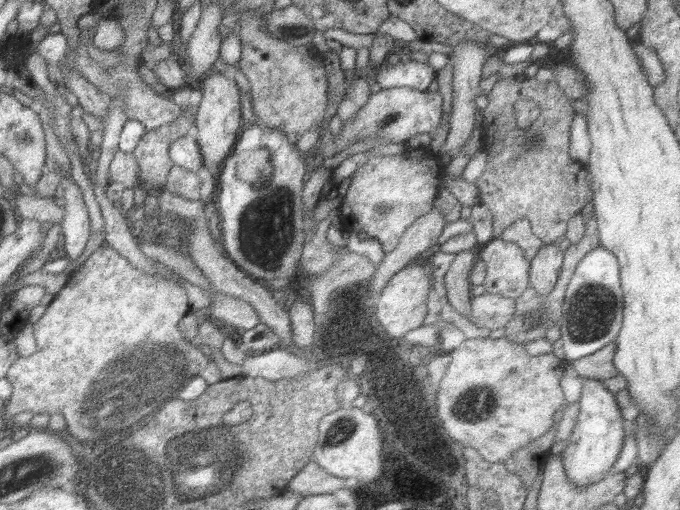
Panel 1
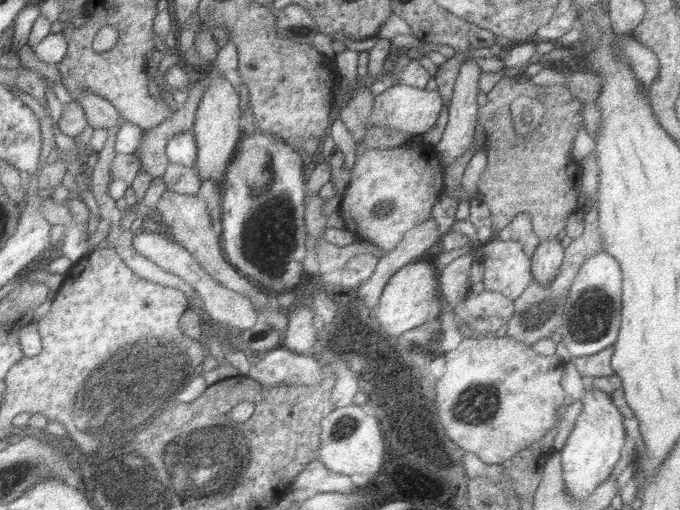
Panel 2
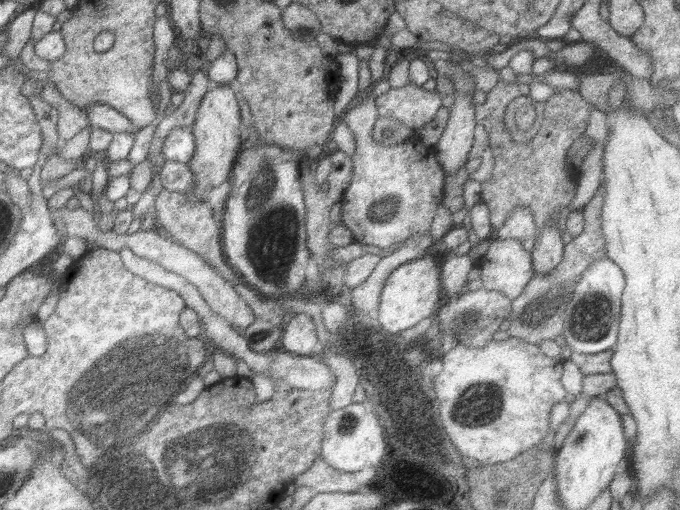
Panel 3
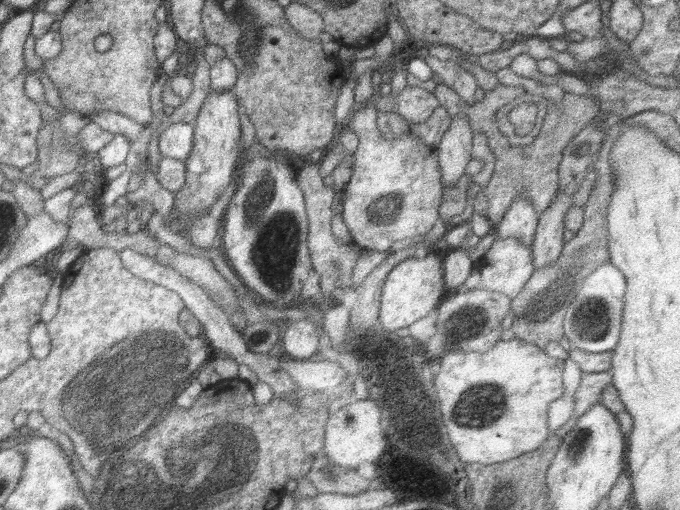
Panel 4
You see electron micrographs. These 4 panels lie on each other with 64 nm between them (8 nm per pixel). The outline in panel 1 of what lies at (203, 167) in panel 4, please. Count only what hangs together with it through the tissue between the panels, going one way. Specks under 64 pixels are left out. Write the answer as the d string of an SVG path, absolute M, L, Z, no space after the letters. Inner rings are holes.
M211 72L205 80L203 80L203 104L199 108L195 126L199 128L199 144L201 150L205 154L205 168L209 168L209 172L219 178L219 174L223 172L223 162L227 162L227 154L231 150L235 150L235 142L239 142L239 132L243 126L243 114L241 114L241 88L237 86L235 80L231 80L225 74L215 74Z

